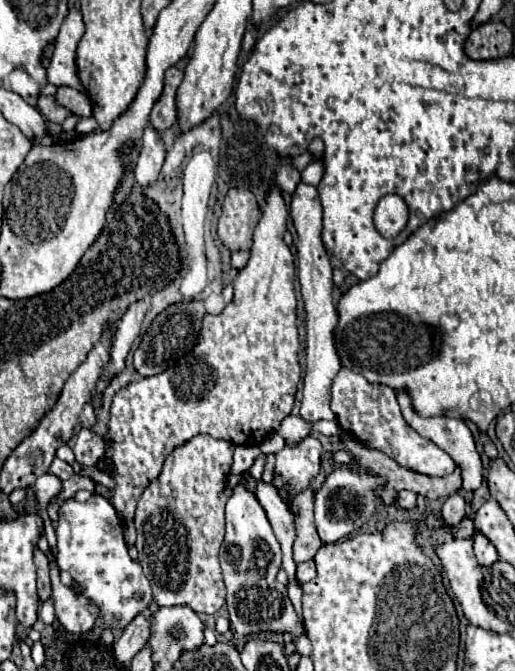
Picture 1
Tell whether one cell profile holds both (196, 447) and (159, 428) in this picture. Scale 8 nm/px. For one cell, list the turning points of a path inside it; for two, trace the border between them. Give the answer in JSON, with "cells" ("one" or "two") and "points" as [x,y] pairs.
{"cells":"two","points":[[160,473],[167,456],[177,446],[186,444],[191,438],[195,438],[199,434],[208,434],[213,438],[232,442],[236,445]]}

